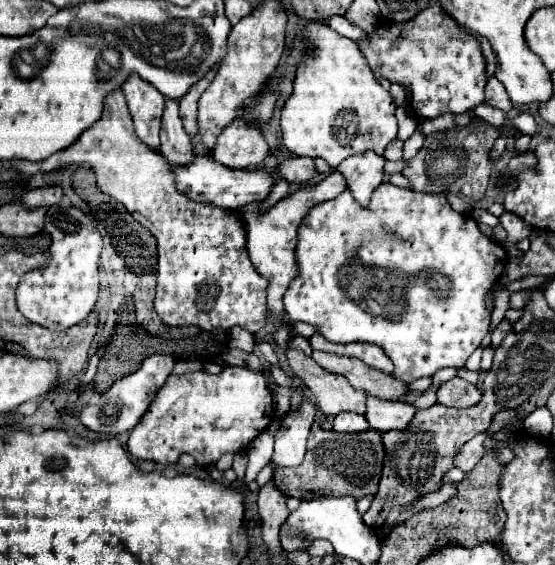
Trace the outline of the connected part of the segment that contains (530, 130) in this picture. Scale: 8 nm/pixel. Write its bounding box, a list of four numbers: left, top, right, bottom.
[510,113,538,137]

